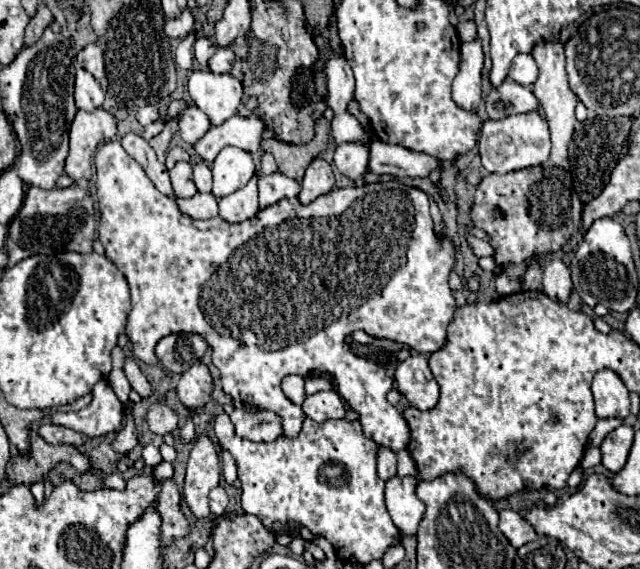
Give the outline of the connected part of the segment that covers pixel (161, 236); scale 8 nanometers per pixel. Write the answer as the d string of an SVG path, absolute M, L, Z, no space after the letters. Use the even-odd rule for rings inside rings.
M107 141L95 155L95 169L97 169L97 197L99 200L100 220L98 225L99 237L101 243L107 251L107 257L115 263L115 267L125 275L127 285L129 285L129 293L131 293L131 311L133 311L133 321L129 317L127 321L127 335L131 339L133 345L133 353L135 357L139 357L141 361L155 365L155 345L161 337L171 335L171 333L197 333L201 335L213 349L213 359L215 359L215 367L219 369L221 375L221 385L223 391L229 393L235 401L243 401L247 405L253 405L259 411L273 411L281 417L281 425L283 425L283 437L297 437L305 419L305 414L301 406L298 406L288 400L283 391L281 391L281 381L287 375L301 375L301 377L309 377L313 371L321 373L321 375L329 375L335 381L337 393L345 399L345 403L355 409L359 413L359 423L363 425L363 433L373 439L375 443L389 447L391 451L401 451L407 447L409 443L409 429L407 423L403 419L403 415L385 399L387 391L393 387L393 379L386 375L385 367L372 359L364 358L355 355L349 345L345 343L345 337L349 333L353 333L355 329L363 329L367 335L378 339L393 339L397 343L405 343L409 345L413 351L417 353L435 353L445 345L445 327L449 325L453 313L455 313L455 297L447 285L447 277L449 271L453 269L453 245L451 241L443 239L439 241L435 237L433 231L433 221L429 215L429 199L421 189L403 185L399 181L385 181L385 183L365 183L361 187L345 187L345 189L331 189L327 195L317 197L313 203L309 205L301 205L299 199L281 199L275 205L261 209L255 217L239 223L239 225L231 225L227 221L223 221L221 217L211 217L205 221L199 219L191 219L189 215L181 213L181 209L177 207L173 197L163 195L147 177L147 173L141 169L141 165L127 155L127 151L123 149L123 145L119 141ZM237 279L241 283L243 289L243 305L239 305L237 299Z

